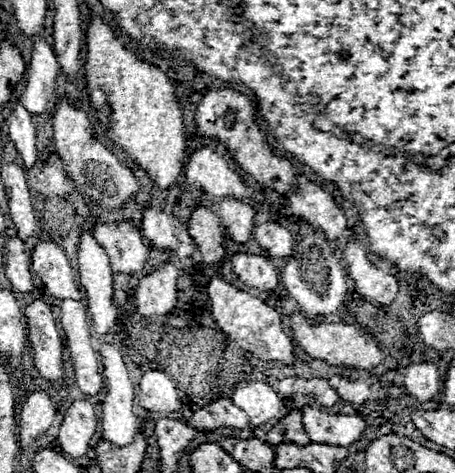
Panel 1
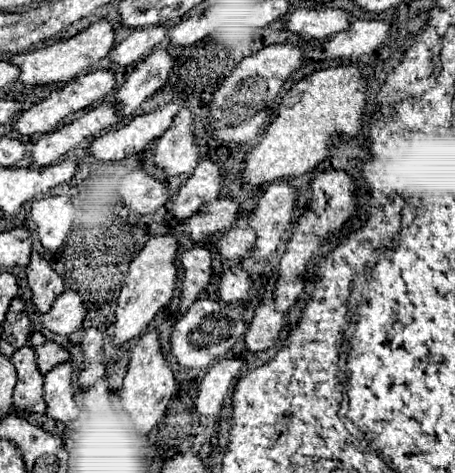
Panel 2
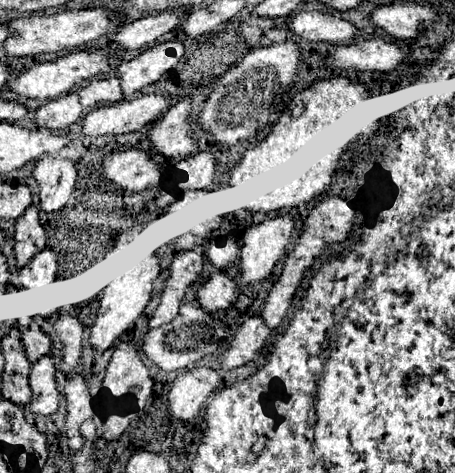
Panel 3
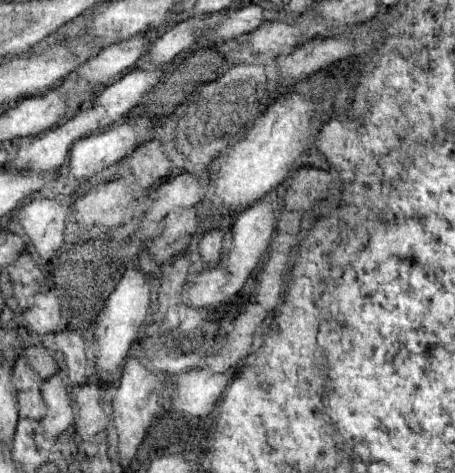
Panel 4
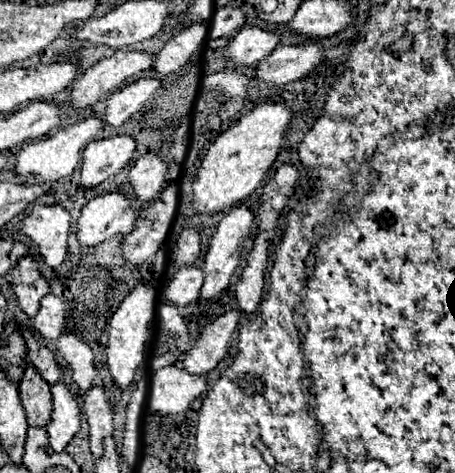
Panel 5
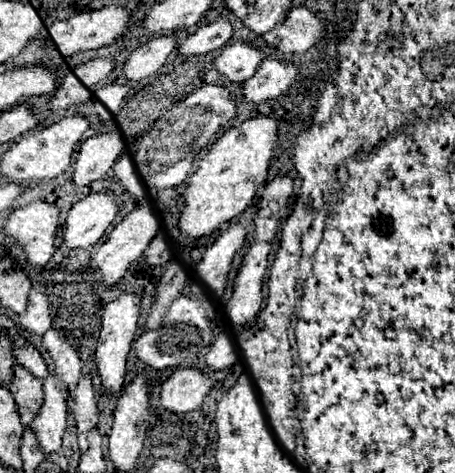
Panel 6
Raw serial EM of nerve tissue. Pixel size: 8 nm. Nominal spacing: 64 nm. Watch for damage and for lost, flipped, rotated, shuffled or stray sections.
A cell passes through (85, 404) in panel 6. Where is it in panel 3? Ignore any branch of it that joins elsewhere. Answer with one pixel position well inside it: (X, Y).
(79, 408)

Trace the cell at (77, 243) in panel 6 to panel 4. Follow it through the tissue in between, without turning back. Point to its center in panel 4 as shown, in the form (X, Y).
(109, 205)

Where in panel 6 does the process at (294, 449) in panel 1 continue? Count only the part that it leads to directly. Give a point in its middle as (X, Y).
(27, 392)

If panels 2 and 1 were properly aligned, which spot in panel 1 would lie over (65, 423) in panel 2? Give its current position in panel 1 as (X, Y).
(368, 435)

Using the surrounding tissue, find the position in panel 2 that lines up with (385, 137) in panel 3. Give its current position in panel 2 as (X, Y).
(360, 108)

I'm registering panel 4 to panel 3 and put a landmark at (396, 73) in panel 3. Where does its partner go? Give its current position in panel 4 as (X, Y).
(372, 54)

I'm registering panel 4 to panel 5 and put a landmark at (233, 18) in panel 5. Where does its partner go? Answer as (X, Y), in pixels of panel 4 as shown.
(243, 20)

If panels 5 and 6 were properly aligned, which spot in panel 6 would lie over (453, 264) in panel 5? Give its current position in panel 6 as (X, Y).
(454, 268)

